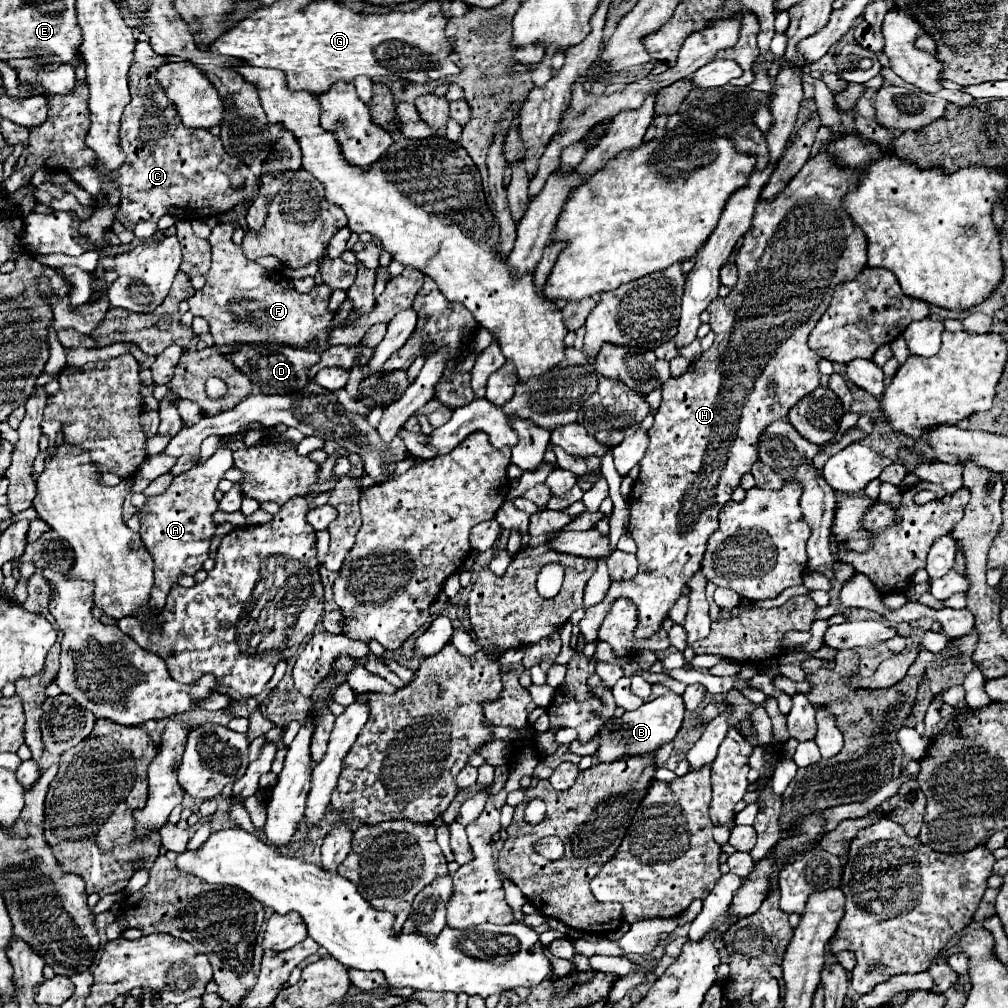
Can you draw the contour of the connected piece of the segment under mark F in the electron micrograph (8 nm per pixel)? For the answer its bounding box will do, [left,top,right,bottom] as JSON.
[188,224,334,352]

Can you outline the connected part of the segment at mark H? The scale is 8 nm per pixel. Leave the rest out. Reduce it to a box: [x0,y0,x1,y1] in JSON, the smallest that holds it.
[580,148,866,642]

